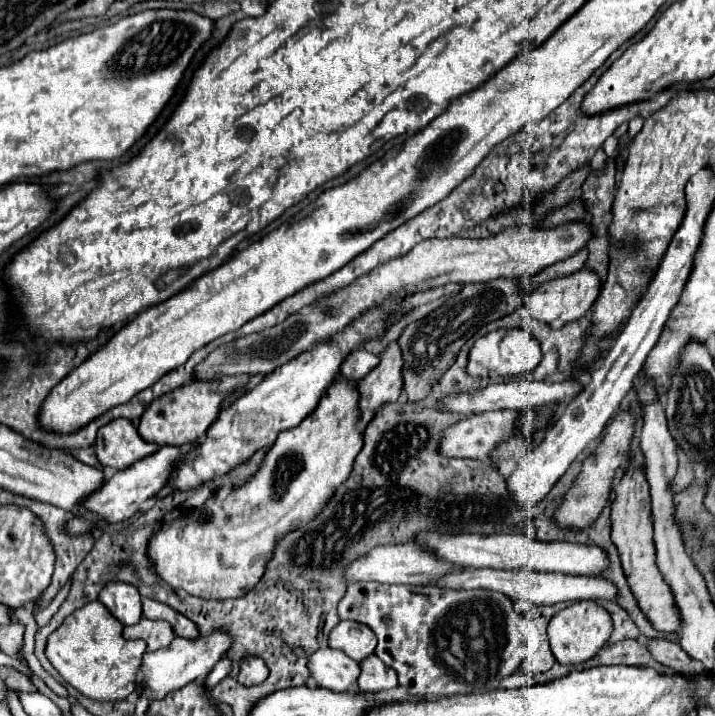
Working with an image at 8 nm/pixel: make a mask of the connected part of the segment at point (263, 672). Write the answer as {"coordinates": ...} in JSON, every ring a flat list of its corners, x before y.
{"coordinates":[[246,655,240,663,240,673,238,673,238,683,240,685,258,685,268,677,268,667,260,657]]}

